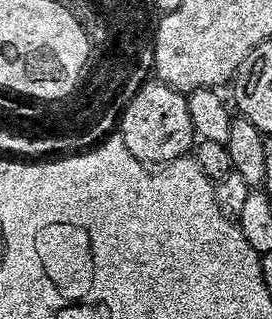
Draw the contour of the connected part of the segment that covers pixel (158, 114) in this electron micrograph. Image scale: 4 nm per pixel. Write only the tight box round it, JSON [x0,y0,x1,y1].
[119,78,195,166]

